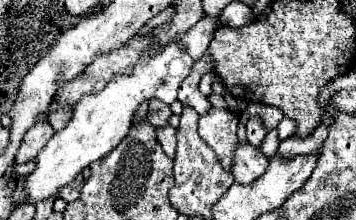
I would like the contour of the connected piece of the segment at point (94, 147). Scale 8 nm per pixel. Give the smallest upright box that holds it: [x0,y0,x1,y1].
[23,42,193,204]

